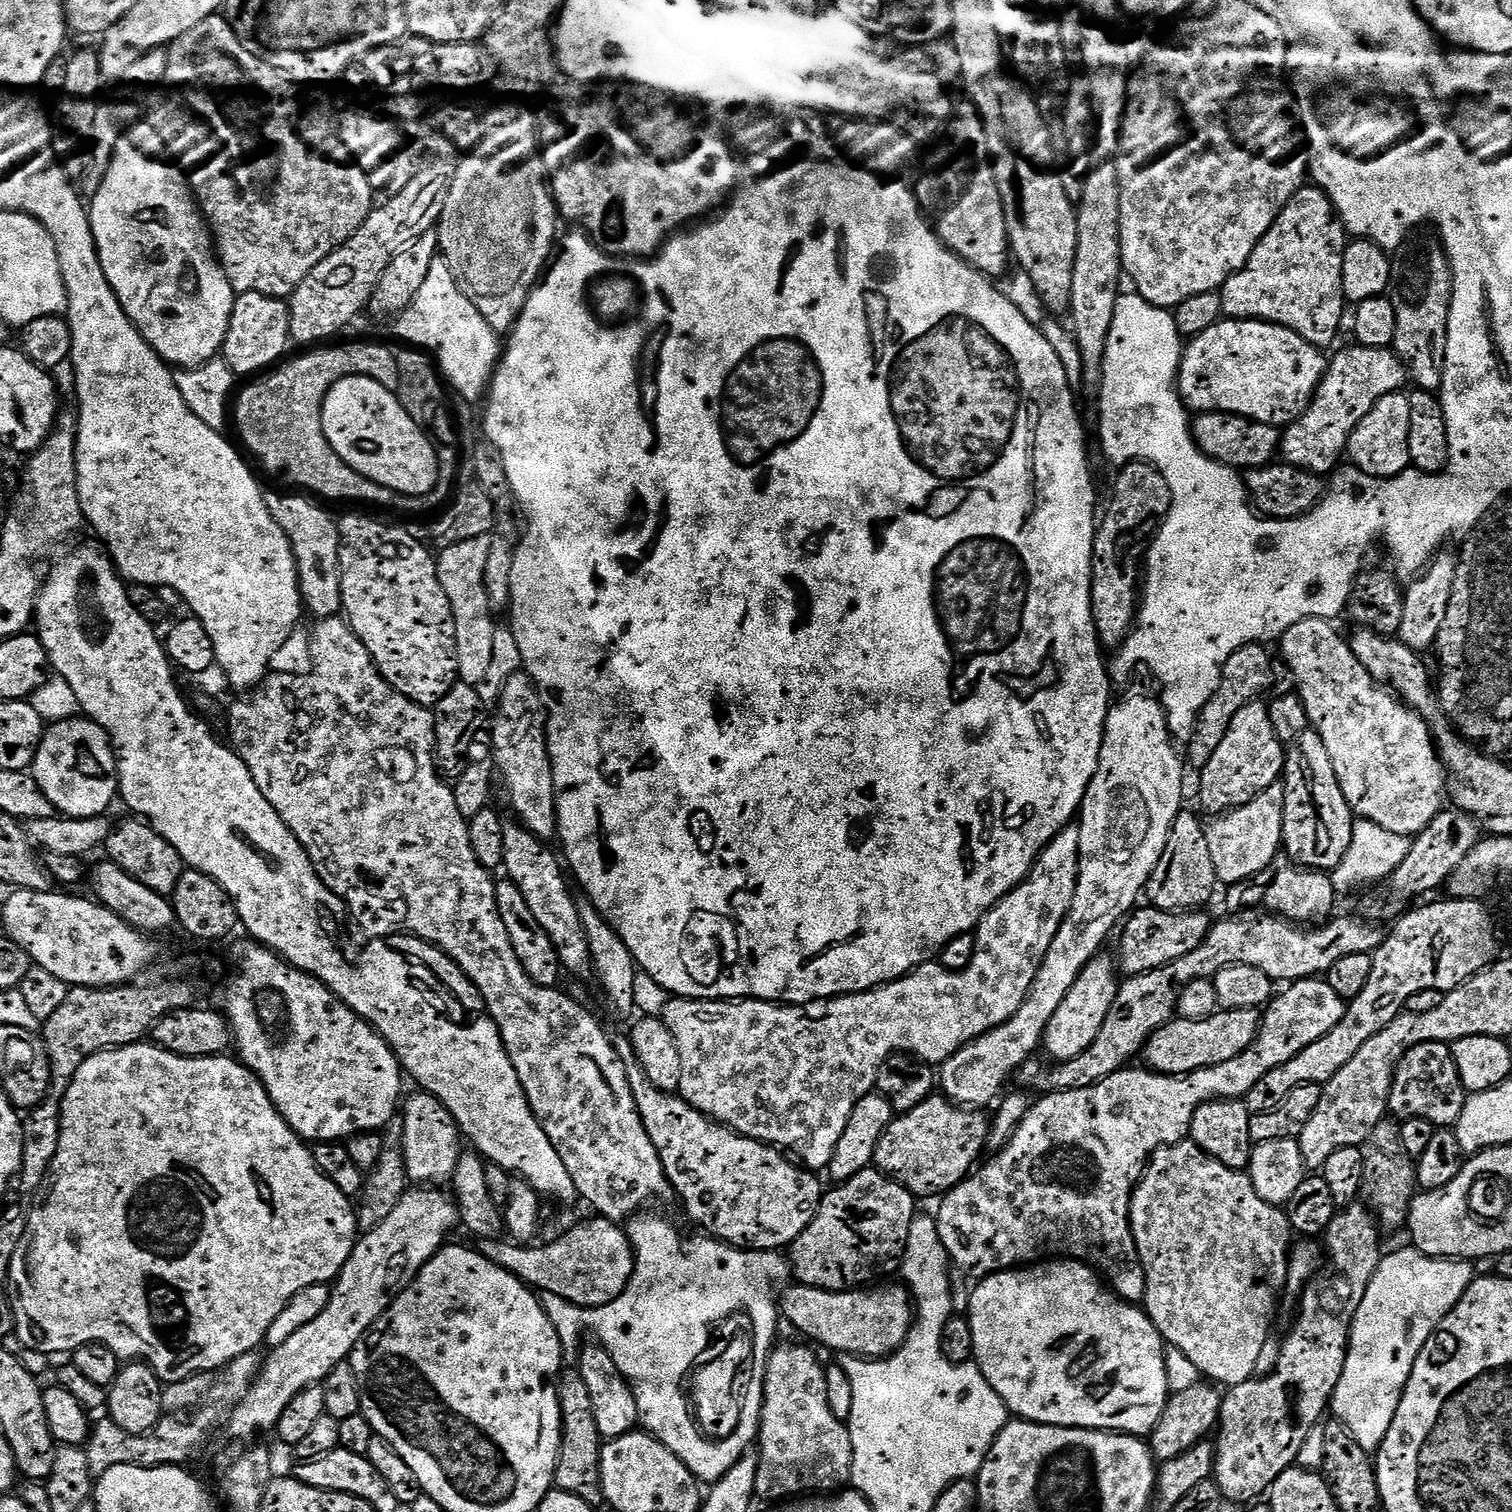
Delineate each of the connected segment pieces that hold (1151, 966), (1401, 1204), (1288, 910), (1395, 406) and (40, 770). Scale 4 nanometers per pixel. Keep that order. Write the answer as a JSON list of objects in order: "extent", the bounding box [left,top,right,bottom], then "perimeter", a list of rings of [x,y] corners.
[{"extent":[1118,906,1213,977],"perimeter":[[[1140,906],[1123,921],[1120,936],[1118,968],[1125,977],[1137,976],[1150,970],[1158,970],[1173,964],[1178,958],[1186,958],[1190,950],[1198,950],[1212,929],[1213,921],[1208,920],[1207,911],[1164,912],[1161,908]]]},{"extent":[1359,1118,1418,1233],"perimeter":[[[1395,1118],[1382,1119],[1378,1126],[1374,1126],[1374,1130],[1370,1130],[1363,1144],[1359,1145],[1364,1171],[1362,1196],[1385,1233],[1392,1232],[1395,1228],[1403,1229],[1407,1225],[1410,1206],[1418,1195],[1414,1157],[1406,1154],[1406,1146],[1402,1146],[1400,1125],[1401,1121]]]},{"extent":[1230,858,1338,926],"perimeter":[[[1277,858],[1270,868],[1254,874],[1251,880],[1231,885],[1230,892],[1240,908],[1256,908],[1259,904],[1265,904],[1269,913],[1301,926],[1327,924],[1337,911],[1338,893],[1331,875],[1319,868],[1301,868],[1287,858]]]},{"extent":[1346,391,1412,480],"perimeter":[[[1403,391],[1386,394],[1386,398],[1379,400],[1374,410],[1370,410],[1370,414],[1366,414],[1362,422],[1358,422],[1354,434],[1350,434],[1346,456],[1367,476],[1377,476],[1383,480],[1409,471],[1412,462],[1410,458],[1410,402]]]},{"extent":[30,718,118,820],"perimeter":[[[87,718],[58,720],[44,729],[44,737],[36,751],[30,769],[36,777],[42,794],[62,816],[85,820],[91,816],[105,815],[118,796],[118,773],[116,749],[104,733],[104,728]]]}]

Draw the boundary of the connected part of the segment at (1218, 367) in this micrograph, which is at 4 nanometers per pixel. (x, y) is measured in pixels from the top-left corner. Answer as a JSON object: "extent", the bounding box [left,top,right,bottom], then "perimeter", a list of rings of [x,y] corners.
{"extent":[1178,318,1328,426],"perimeter":[[[1221,318],[1200,336],[1193,336],[1187,341],[1181,358],[1178,391],[1184,406],[1196,414],[1225,412],[1263,424],[1287,426],[1300,419],[1310,406],[1312,396],[1328,369],[1328,360],[1324,355],[1321,349],[1281,324],[1267,320]]]}

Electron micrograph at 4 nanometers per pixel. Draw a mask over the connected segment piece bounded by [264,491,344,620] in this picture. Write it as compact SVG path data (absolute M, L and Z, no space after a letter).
M268 492L264 501L278 526L282 526L282 534L292 547L292 553L296 559L298 572L300 574L300 598L303 607L316 620L331 620L341 615L344 607L342 598L342 566L340 565L340 526L328 512L323 512L319 508L321 505L315 499L309 498L304 494L288 494L292 496L283 496L280 492Z

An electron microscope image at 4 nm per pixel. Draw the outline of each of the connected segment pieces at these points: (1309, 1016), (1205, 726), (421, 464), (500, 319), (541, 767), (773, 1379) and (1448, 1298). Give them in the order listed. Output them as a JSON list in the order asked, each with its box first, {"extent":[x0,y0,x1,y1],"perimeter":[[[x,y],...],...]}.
[{"extent":[935,978,1346,1302],"perimeter":[[[1313,978],[1310,980],[1297,980],[1289,983],[1285,988],[1288,989],[1285,990],[1284,996],[1277,995],[1263,1009],[1260,1032],[1254,1038],[1254,1042],[1242,1054],[1238,1054],[1238,1058],[1230,1058],[1230,1062],[1222,1062],[1209,1068],[1194,1070],[1185,1076],[1161,1076],[1151,1070],[1139,1072],[1136,1066],[1129,1066],[1119,1072],[1110,1074],[1102,1082],[1098,1082],[1089,1088],[1070,1090],[1069,1092],[1049,1092],[1041,1095],[1039,1097],[1040,1101],[1037,1104],[1035,1101],[1029,1107],[1028,1113],[1026,1113],[1020,1125],[1014,1130],[1014,1134],[1012,1135],[1012,1139],[1008,1141],[1008,1145],[1005,1148],[999,1149],[993,1155],[996,1157],[989,1164],[981,1163],[975,1171],[964,1177],[961,1184],[957,1184],[955,1188],[949,1188],[943,1199],[939,1201],[939,1204],[941,1203],[940,1212],[937,1211],[935,1213],[936,1225],[938,1226],[938,1234],[942,1238],[942,1246],[946,1246],[946,1250],[948,1251],[949,1261],[955,1267],[957,1264],[958,1267],[965,1268],[968,1272],[977,1272],[977,1277],[983,1278],[992,1275],[994,1272],[1006,1272],[1021,1266],[1031,1265],[1041,1258],[1080,1260],[1088,1265],[1089,1268],[1099,1273],[1110,1285],[1111,1291],[1115,1292],[1120,1299],[1129,1302],[1143,1301],[1144,1291],[1146,1290],[1146,1274],[1144,1273],[1144,1267],[1136,1249],[1134,1234],[1132,1233],[1132,1223],[1128,1215],[1130,1214],[1130,1206],[1132,1205],[1132,1191],[1136,1189],[1136,1184],[1140,1180],[1140,1177],[1143,1176],[1144,1170],[1148,1166],[1148,1159],[1158,1149],[1166,1147],[1167,1144],[1176,1144],[1191,1133],[1194,1114],[1198,1110],[1198,1106],[1208,1104],[1212,1100],[1238,1100],[1247,1097],[1248,1092],[1254,1090],[1254,1085],[1263,1076],[1270,1074],[1270,1070],[1282,1066],[1282,1062],[1290,1062],[1290,1058],[1294,1058],[1294,1054],[1306,1050],[1306,1046],[1318,1042],[1318,1038],[1322,1038],[1327,1032],[1334,1030],[1334,1026],[1338,1026],[1338,1022],[1342,1022],[1346,1001],[1338,994],[1334,994],[1334,990],[1330,990],[1327,979]]]},{"extent":[1186,643,1274,769],"perimeter":[[[1263,643],[1242,646],[1234,650],[1234,654],[1230,654],[1230,658],[1220,669],[1218,686],[1210,702],[1206,702],[1206,706],[1200,712],[1191,738],[1186,741],[1188,748],[1186,760],[1191,767],[1193,764],[1193,769],[1204,768],[1206,762],[1210,762],[1210,757],[1214,754],[1214,750],[1218,750],[1222,738],[1226,738],[1226,730],[1230,730],[1230,722],[1234,722],[1238,710],[1242,710],[1242,706],[1250,706],[1250,702],[1261,699],[1265,695],[1263,692],[1267,693],[1271,689],[1274,657],[1264,648],[1267,647]]]},{"extent":[320,376,440,497],"perimeter":[[[365,376],[342,378],[342,382],[335,384],[330,394],[326,394],[320,421],[324,427],[324,437],[328,439],[342,462],[358,474],[370,478],[375,484],[380,484],[390,492],[398,492],[401,497],[424,496],[436,489],[440,463],[434,446],[426,438],[423,430],[416,425],[414,418],[410,418],[410,414],[400,404],[399,395],[386,390],[386,386]]]},{"extent":[438,108,558,334],"perimeter":[[[496,108],[483,117],[482,123],[482,138],[461,159],[464,161],[457,166],[456,177],[453,175],[448,185],[448,197],[438,225],[439,255],[474,310],[486,318],[497,334],[508,334],[553,255],[552,239],[556,236],[558,213],[544,171],[538,116],[524,108]]]},{"extent":[492,670,557,841],"perimeter":[[[517,670],[500,688],[500,705],[496,708],[496,725],[492,728],[492,753],[498,780],[504,783],[508,804],[516,811],[515,819],[529,828],[538,839],[551,841],[557,835],[556,787],[552,773],[552,759],[548,757],[548,729],[544,704],[540,701],[540,689],[532,682],[532,677],[523,670]]]},{"extent":[756,1343,852,1502],"perimeter":[[[803,1343],[782,1344],[773,1347],[772,1353],[768,1355],[762,1385],[764,1401],[760,1407],[760,1465],[756,1479],[756,1496],[759,1499],[772,1500],[771,1502],[784,1502],[805,1494],[832,1494],[841,1486],[847,1485],[852,1478],[852,1443],[848,1425],[845,1421],[834,1418],[834,1410],[830,1410],[830,1402],[826,1398],[825,1365],[819,1364],[815,1354],[811,1352],[813,1349]]]},{"extent":[1330,1246,1474,1454],"perimeter":[[[1414,1246],[1400,1248],[1397,1252],[1381,1255],[1380,1265],[1366,1290],[1366,1298],[1362,1298],[1362,1306],[1358,1306],[1358,1314],[1354,1318],[1351,1330],[1351,1344],[1348,1347],[1346,1367],[1335,1387],[1330,1405],[1335,1417],[1338,1417],[1361,1443],[1362,1448],[1374,1454],[1385,1440],[1394,1414],[1397,1413],[1401,1394],[1413,1372],[1414,1362],[1421,1353],[1422,1346],[1435,1336],[1436,1327],[1454,1310],[1454,1306],[1466,1294],[1471,1286],[1474,1273],[1473,1265],[1463,1258],[1445,1258],[1428,1256],[1419,1252]]]}]

